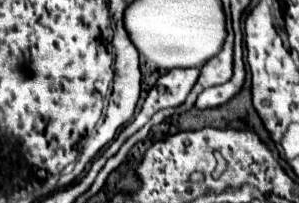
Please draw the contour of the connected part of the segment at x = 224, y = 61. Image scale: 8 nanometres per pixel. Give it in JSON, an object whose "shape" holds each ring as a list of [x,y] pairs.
{"shape":[[[229,18],[229,26],[227,26],[229,34],[225,38],[225,44],[223,44],[223,50],[211,58],[203,68],[201,68],[201,76],[197,80],[197,84],[193,86],[191,94],[187,96],[187,100],[179,106],[179,108],[167,108],[167,110],[159,110],[151,122],[153,126],[163,122],[167,116],[171,114],[181,114],[181,112],[187,112],[193,108],[195,104],[195,98],[199,96],[199,90],[205,90],[205,88],[211,88],[211,86],[219,86],[223,82],[227,82],[231,78],[231,70],[233,70],[233,30],[231,30],[231,18]]]}

